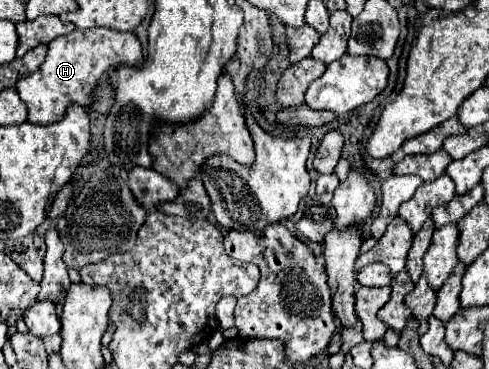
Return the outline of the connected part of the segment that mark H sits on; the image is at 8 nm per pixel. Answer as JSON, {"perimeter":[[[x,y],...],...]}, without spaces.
{"perimeter":[[[104,27],[86,31],[76,29],[48,43],[46,61],[40,65],[36,73],[20,79],[16,83],[16,91],[28,107],[28,121],[34,125],[50,125],[62,119],[70,103],[88,107],[92,101],[92,89],[104,73],[120,65],[140,65],[142,61],[142,45],[134,33],[120,33]]]}

